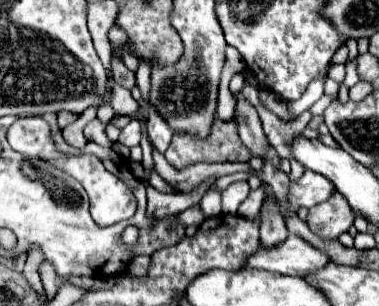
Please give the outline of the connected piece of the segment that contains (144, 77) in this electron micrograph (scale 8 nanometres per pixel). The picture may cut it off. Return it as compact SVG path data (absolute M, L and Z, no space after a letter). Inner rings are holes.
M139 59L139 67L135 72L137 86L141 91L142 97L145 102L149 102L149 91L151 90L151 81L150 81L150 66L147 61Z

